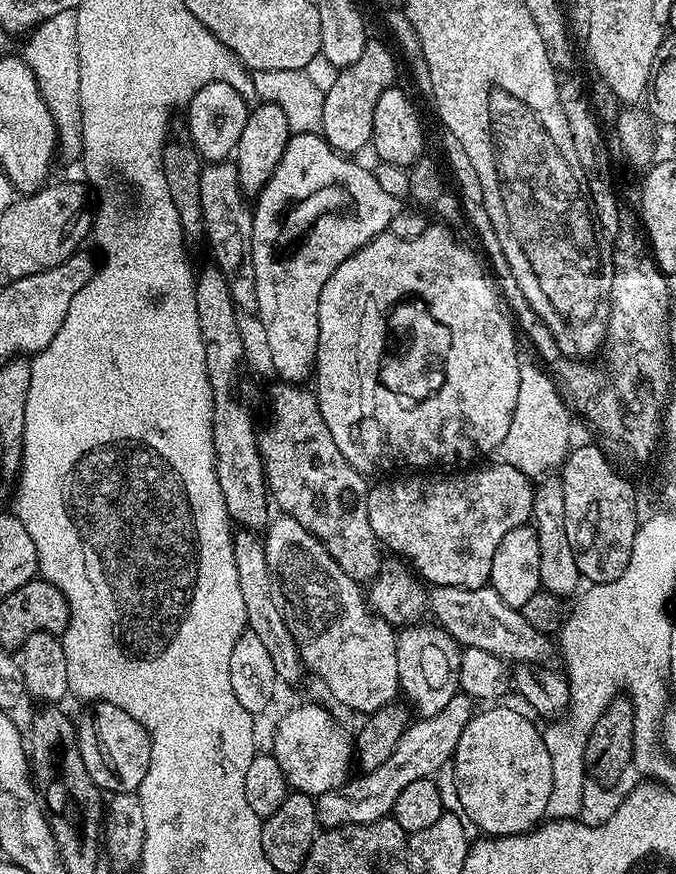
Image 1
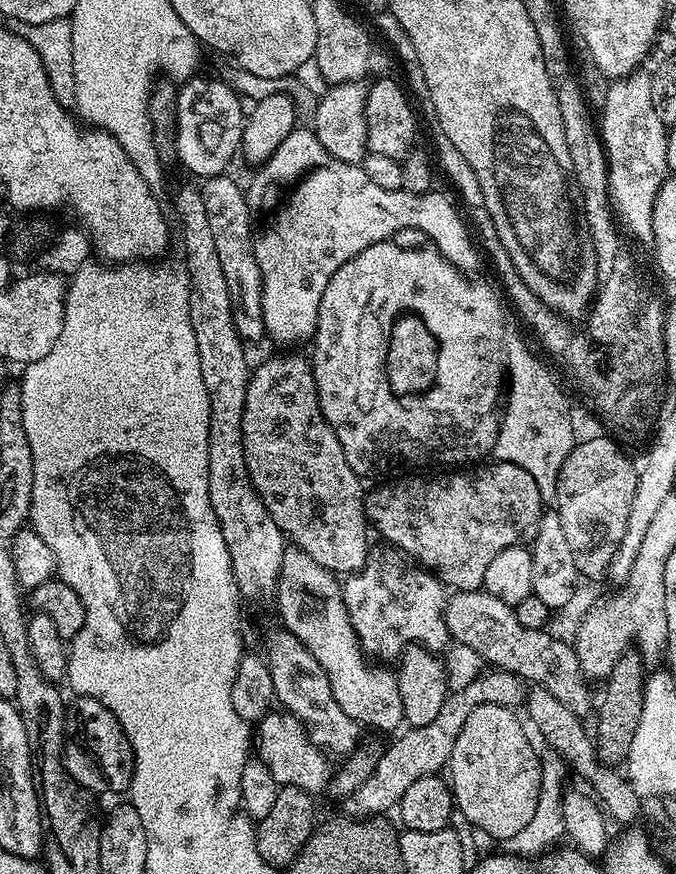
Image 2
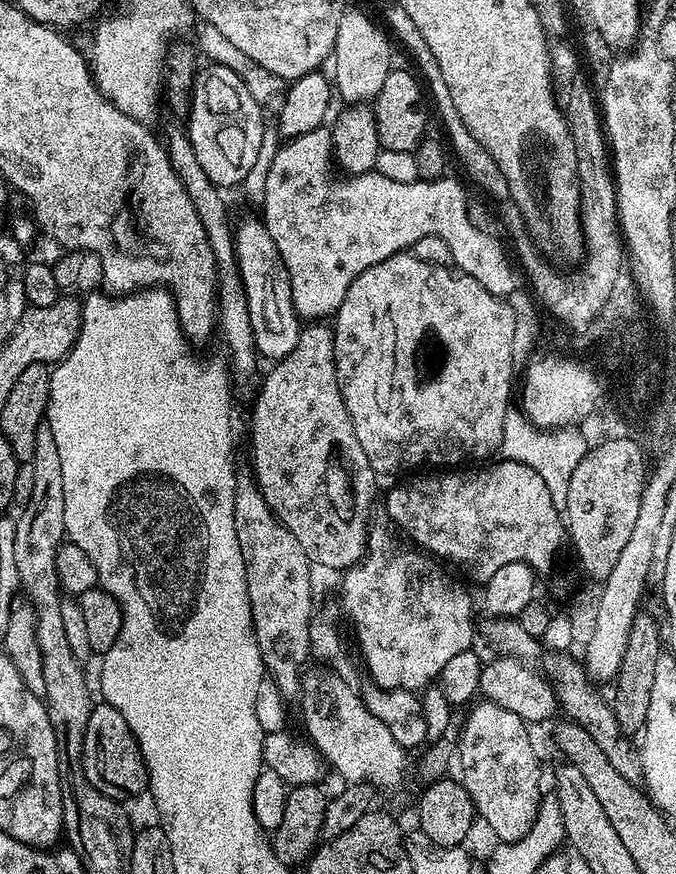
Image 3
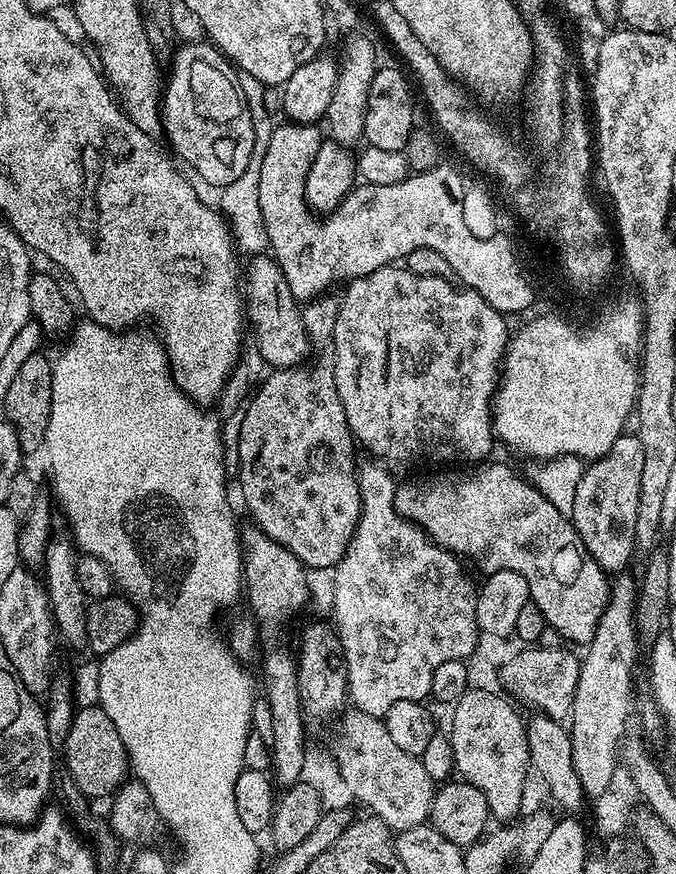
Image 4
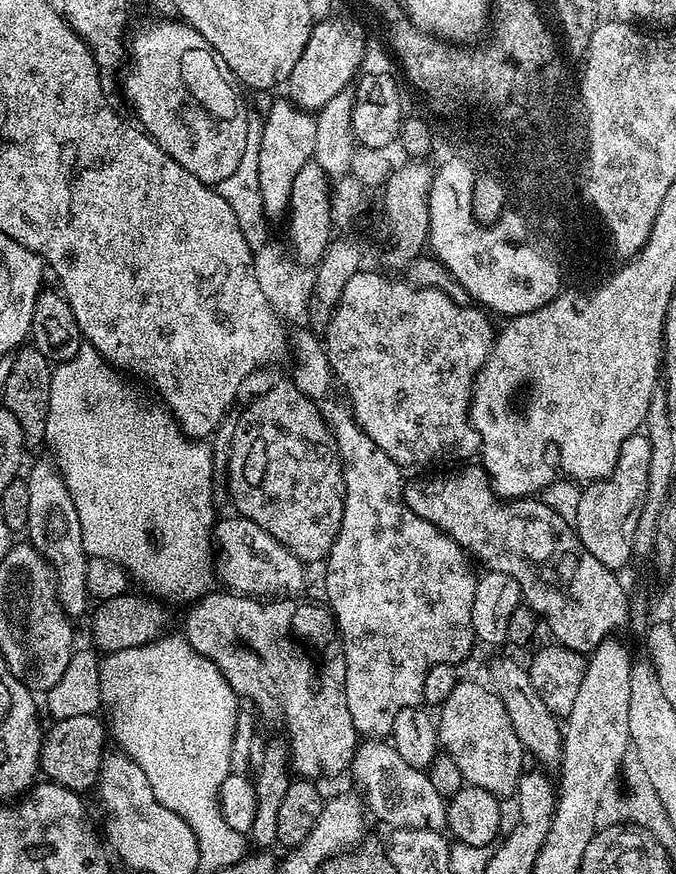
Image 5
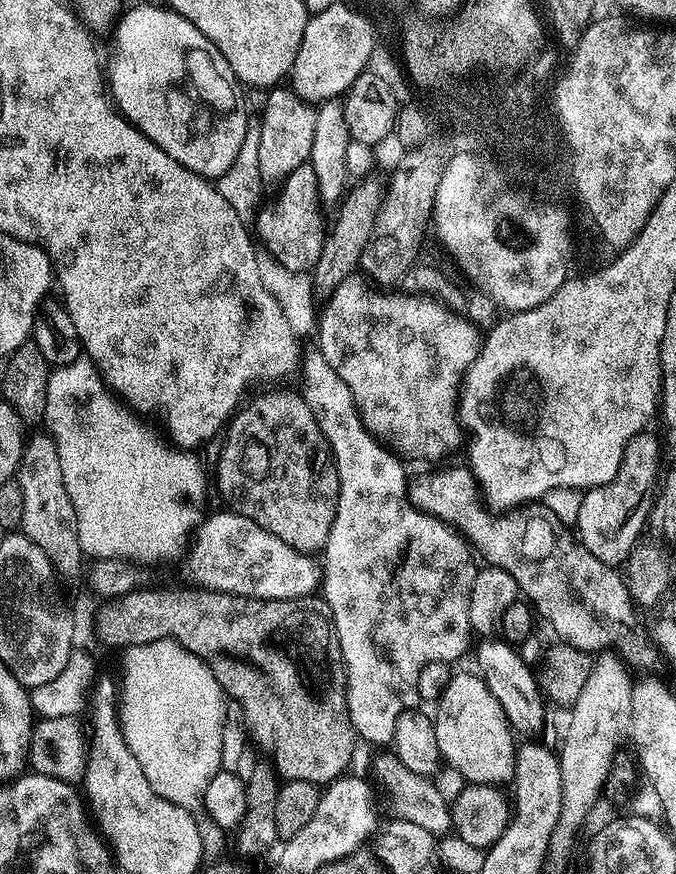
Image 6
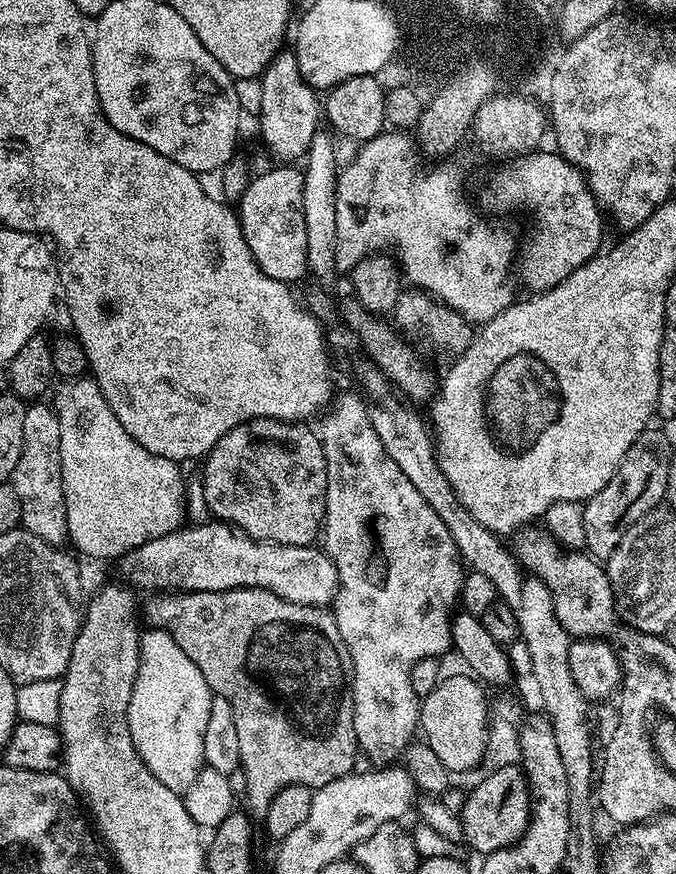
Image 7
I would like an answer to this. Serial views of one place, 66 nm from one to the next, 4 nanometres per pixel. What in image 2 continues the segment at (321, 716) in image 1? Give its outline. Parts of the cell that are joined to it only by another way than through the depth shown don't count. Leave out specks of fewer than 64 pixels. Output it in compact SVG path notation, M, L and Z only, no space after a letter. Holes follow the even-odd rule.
M281 711L274 720L265 719L262 726L264 740L257 741L258 756L271 772L276 784L281 787L302 789L309 794L320 793L327 787L332 775L332 766L329 766L327 755L311 742L301 720L287 711Z

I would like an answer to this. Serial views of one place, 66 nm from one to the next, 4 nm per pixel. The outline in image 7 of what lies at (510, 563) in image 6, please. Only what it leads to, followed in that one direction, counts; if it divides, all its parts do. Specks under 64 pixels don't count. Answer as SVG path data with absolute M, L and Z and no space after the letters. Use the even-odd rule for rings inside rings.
M525 526L515 533L514 555L524 571L532 573L550 590L556 607L558 622L572 638L610 638L620 656L628 657L632 664L644 664L649 668L652 653L645 643L646 636L626 626L618 625L616 599L612 583L608 581L605 565L584 550L562 550L562 545L552 536L547 527ZM616 632L616 633L615 633ZM613 635L613 636L612 636ZM644 640L644 644L642 643Z

